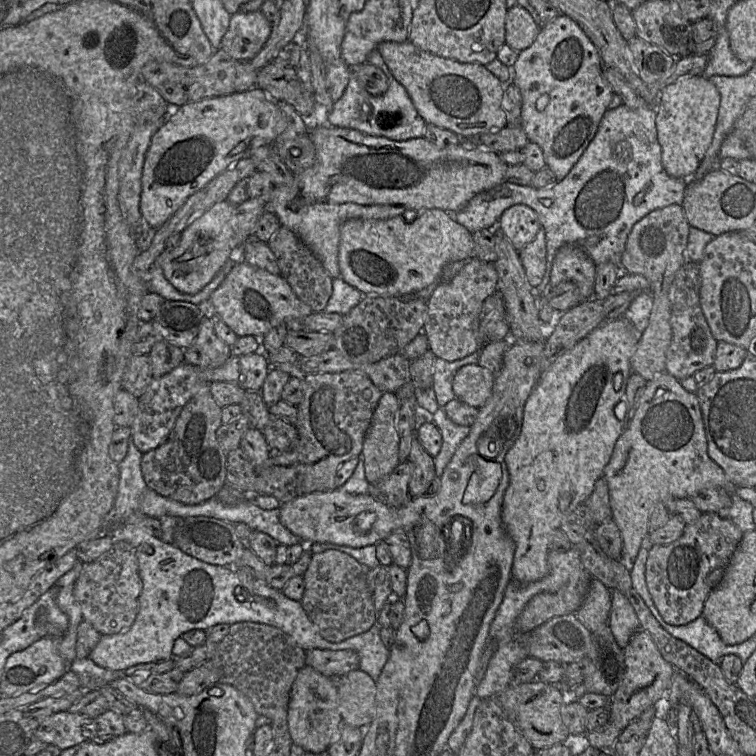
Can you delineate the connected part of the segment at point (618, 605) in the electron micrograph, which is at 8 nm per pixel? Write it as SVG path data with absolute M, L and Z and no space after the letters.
M612 590L608 624L617 644L622 649L628 645L632 635L640 628L633 606L618 590Z

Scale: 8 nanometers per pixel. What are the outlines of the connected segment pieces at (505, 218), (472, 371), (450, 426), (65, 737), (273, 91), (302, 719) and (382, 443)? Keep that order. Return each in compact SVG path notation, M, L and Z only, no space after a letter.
M517 204L506 209L498 222L500 232L516 251L532 242L541 230L537 213L527 205Z
M477 364L461 367L453 380L453 392L462 402L480 408L492 394L495 374Z
M441 407L433 413L433 422L442 434L441 449L434 457L435 471L440 477L461 442L468 436L470 427L455 424Z
M58 712L41 722L35 731L35 739L64 750L90 740L93 723L93 718L83 714Z
M269 63L257 72L256 86L264 90L272 100L285 101L292 105L303 118L315 117L316 109L313 93L303 87L295 68Z
M305 664L292 684L288 703L288 729L292 742L305 751L327 751L343 724L343 719L338 712L338 691L335 679Z
M384 392L373 413L360 454L370 484L386 478L400 463L397 430L399 407L400 400L396 394Z

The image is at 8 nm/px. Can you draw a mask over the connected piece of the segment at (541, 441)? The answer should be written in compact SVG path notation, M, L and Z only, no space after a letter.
M623 316L603 323L542 374L525 402L520 435L505 457L509 486L504 494L501 512L504 528L515 544L512 579L518 583L531 583L547 574L550 535L560 528L570 512L584 503L597 480L603 476L614 446L625 429L625 389L633 373L630 359L639 338L640 333Z

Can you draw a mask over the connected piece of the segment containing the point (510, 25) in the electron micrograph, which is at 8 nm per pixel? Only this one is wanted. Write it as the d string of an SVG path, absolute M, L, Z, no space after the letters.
M518 4L507 10L505 43L516 52L530 47L540 32L531 14Z

